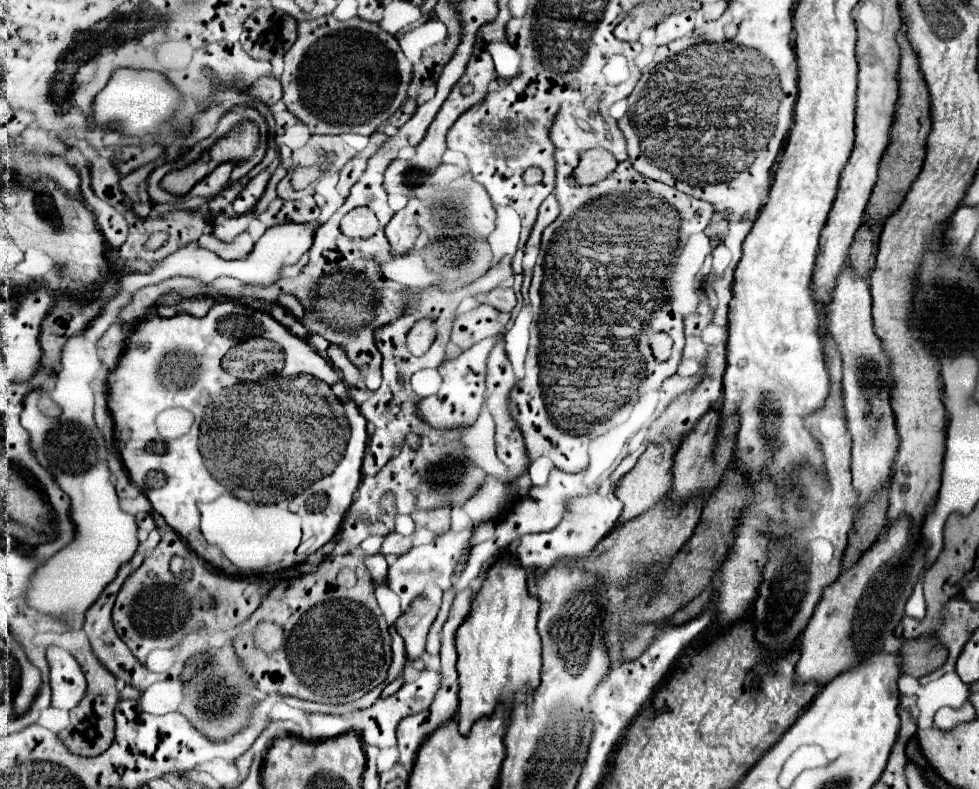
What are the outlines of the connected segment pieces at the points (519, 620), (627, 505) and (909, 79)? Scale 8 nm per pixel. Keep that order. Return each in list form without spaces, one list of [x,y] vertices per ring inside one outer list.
[[[504,556],[498,558],[486,572],[482,588],[474,594],[470,614],[460,624],[456,632],[456,650],[458,650],[458,674],[460,674],[460,708],[456,718],[460,722],[460,732],[468,734],[472,724],[482,716],[490,716],[498,702],[512,706],[514,694],[518,690],[528,690],[528,694],[538,686],[540,674],[540,636],[536,630],[538,618],[538,598],[528,592],[526,570],[518,564],[518,558]]]
[[[650,442],[648,444],[646,452],[640,456],[636,466],[620,480],[620,484],[616,488],[616,498],[622,500],[622,504],[624,504],[624,510],[622,510],[622,516],[620,516],[618,524],[624,524],[626,520],[632,520],[632,518],[640,516],[642,512],[646,512],[648,508],[658,504],[670,492],[674,454],[676,454],[676,444],[674,442],[662,442],[662,444]]]
[[[902,20],[902,28],[896,34],[896,42],[900,46],[900,68],[898,68],[898,90],[900,90],[900,98],[896,102],[896,110],[894,110],[894,122],[892,122],[892,130],[890,130],[890,144],[884,150],[884,156],[880,160],[880,172],[878,172],[878,182],[872,190],[868,208],[866,208],[866,220],[886,220],[888,216],[892,216],[902,200],[906,198],[914,178],[920,174],[922,164],[924,164],[924,156],[926,156],[926,138],[930,134],[930,94],[918,64],[918,56],[914,52],[914,48],[910,48],[910,40],[906,36],[906,22]]]

